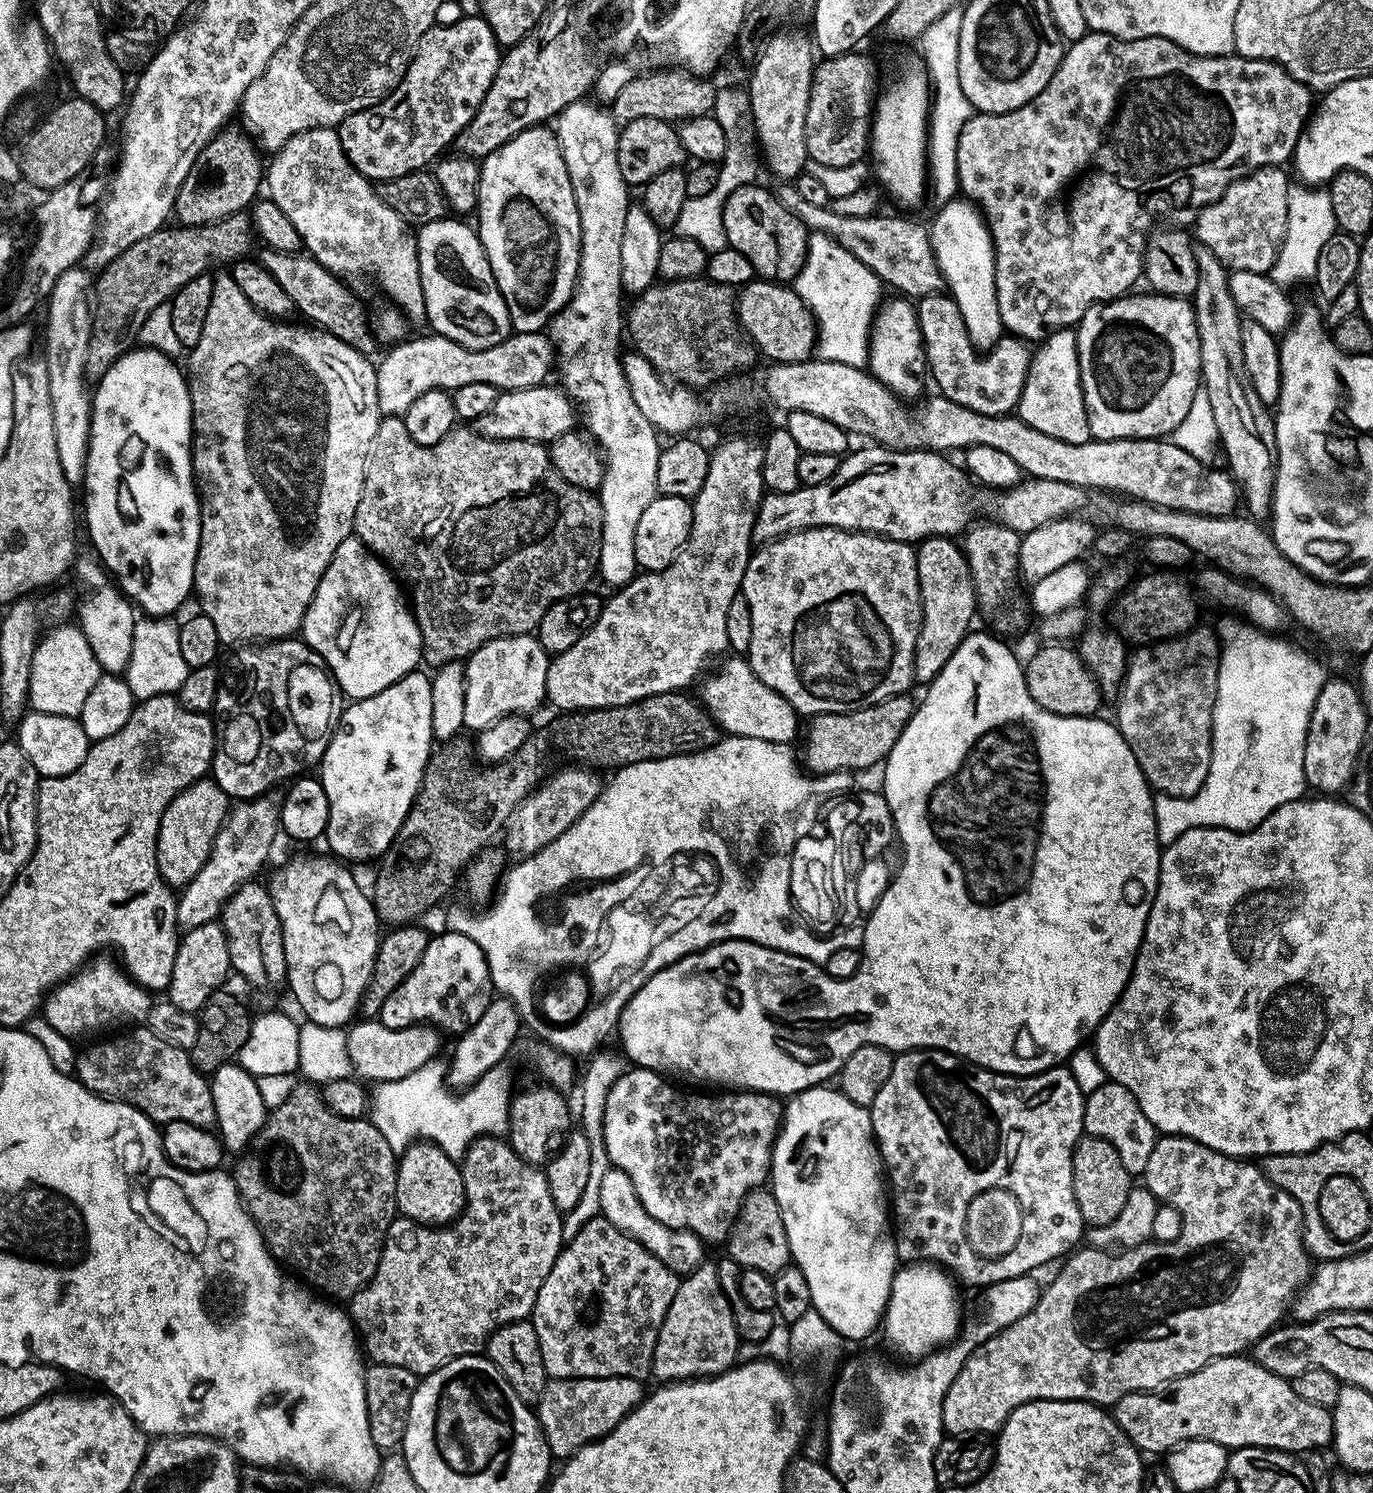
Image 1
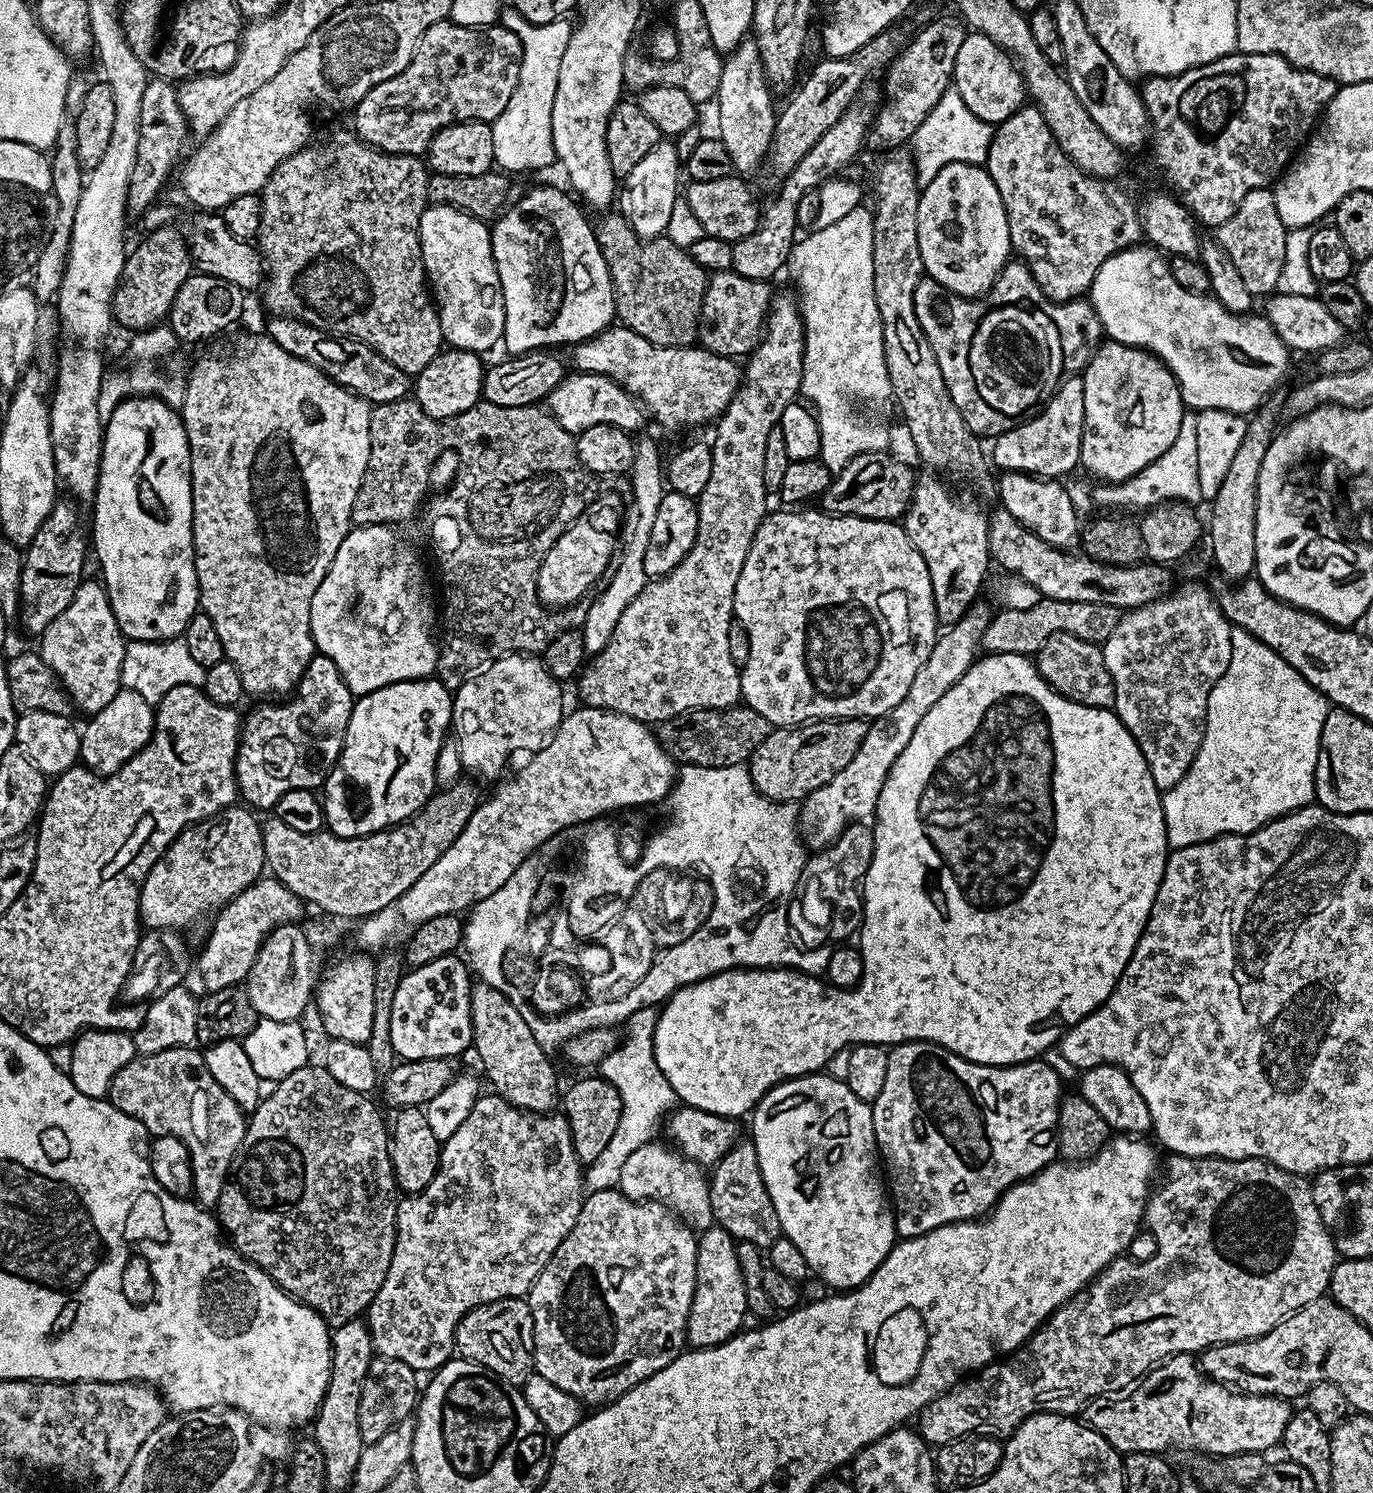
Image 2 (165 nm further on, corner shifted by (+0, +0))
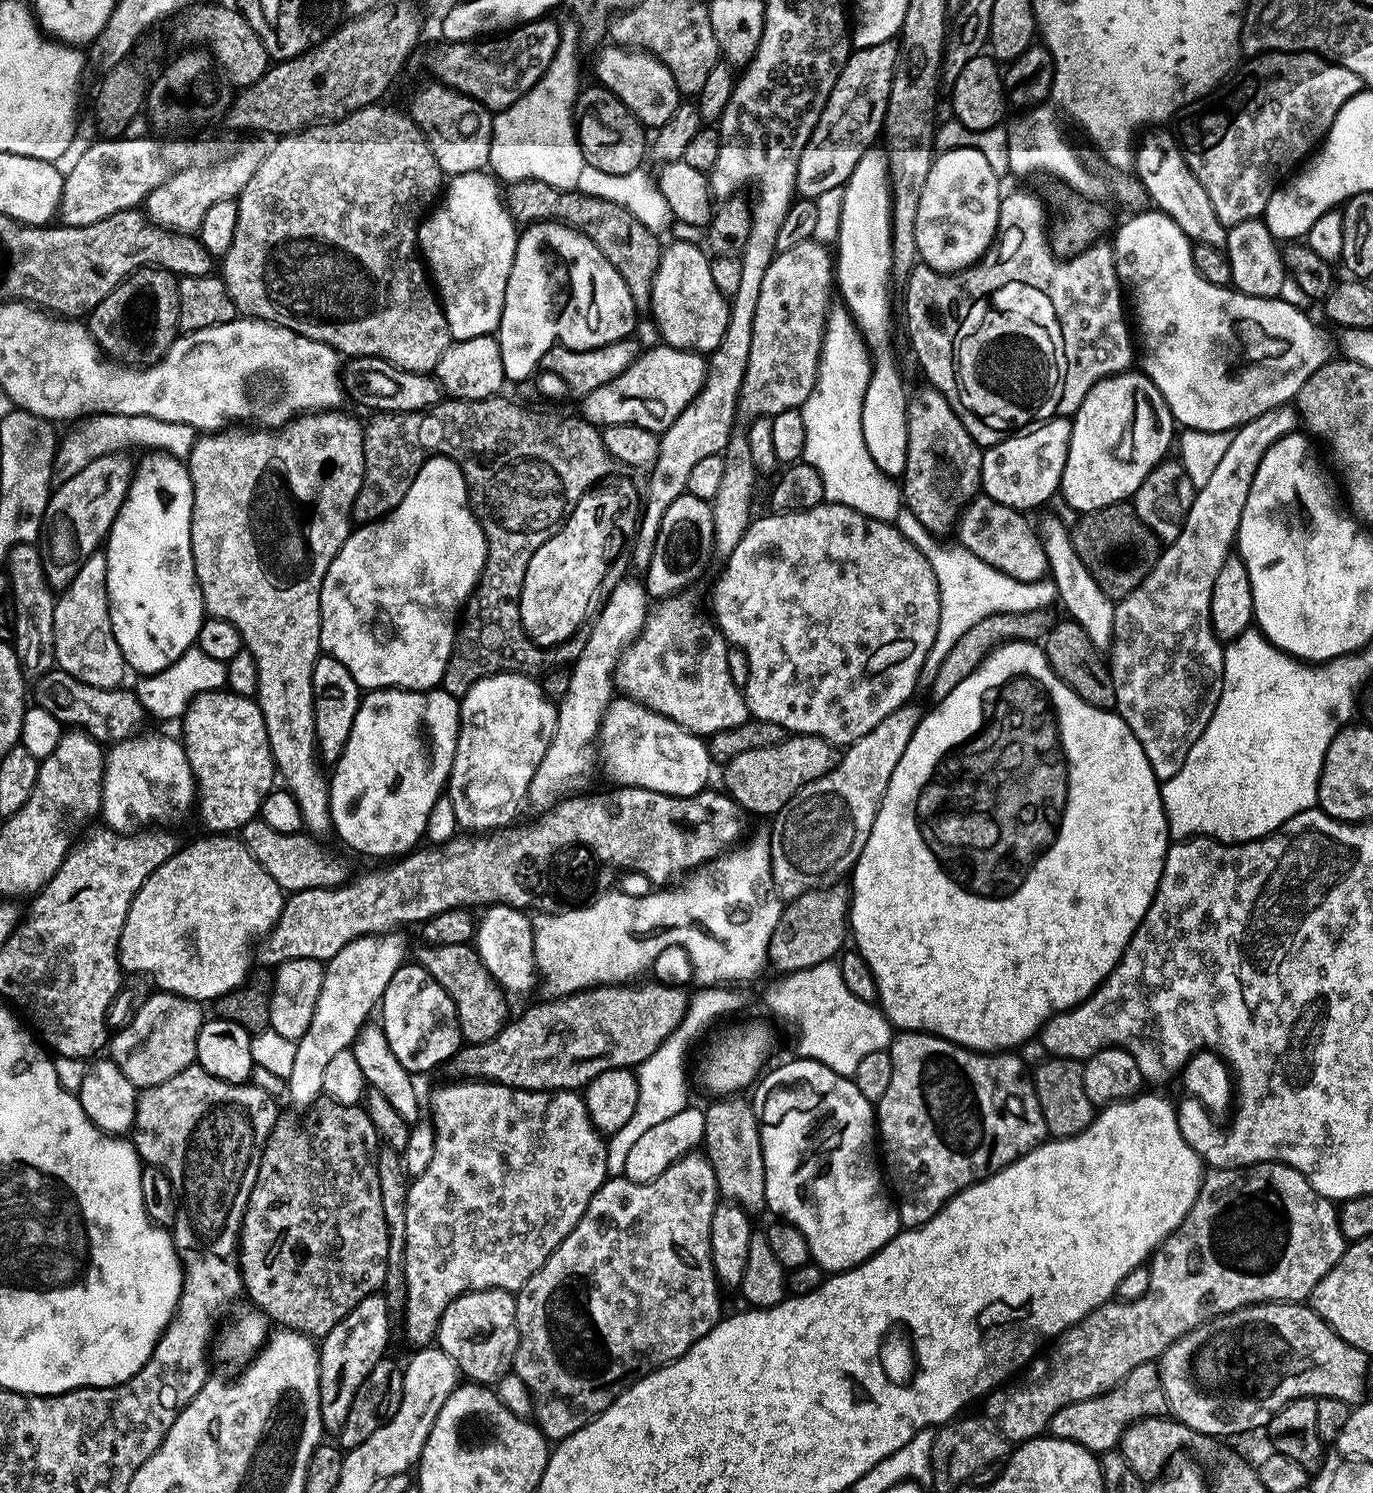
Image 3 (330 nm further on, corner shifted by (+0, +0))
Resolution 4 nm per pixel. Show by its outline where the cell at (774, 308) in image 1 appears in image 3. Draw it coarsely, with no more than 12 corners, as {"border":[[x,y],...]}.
{"border":[[699,243],[661,251],[650,313],[667,347],[711,354],[729,297]]}

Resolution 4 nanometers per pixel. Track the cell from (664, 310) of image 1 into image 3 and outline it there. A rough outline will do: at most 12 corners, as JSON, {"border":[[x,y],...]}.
{"border":[[513,180],[517,225],[555,220],[598,246],[637,309],[649,307],[661,237],[606,198]]}

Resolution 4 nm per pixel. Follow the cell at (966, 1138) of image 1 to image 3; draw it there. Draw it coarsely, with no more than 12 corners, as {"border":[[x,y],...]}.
{"border":[[901,1031],[875,1105],[915,1230],[1045,1143],[1033,1077]]}

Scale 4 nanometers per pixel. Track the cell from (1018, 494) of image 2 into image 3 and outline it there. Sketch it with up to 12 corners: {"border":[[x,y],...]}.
{"border":[[1042,527],[1050,579],[1067,615],[1111,649],[1116,604],[1086,570],[1069,529]]}

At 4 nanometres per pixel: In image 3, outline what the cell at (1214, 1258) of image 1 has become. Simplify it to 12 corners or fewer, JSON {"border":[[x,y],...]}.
{"border":[[1288,1164],[1199,1189],[1140,1298],[983,1401],[1009,1442],[1215,1316],[1304,1302],[1340,1261]]}

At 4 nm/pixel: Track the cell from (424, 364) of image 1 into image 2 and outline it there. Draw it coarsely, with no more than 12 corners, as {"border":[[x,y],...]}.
{"border":[[612,326],[571,349],[664,428],[711,425],[742,383],[733,357]]}

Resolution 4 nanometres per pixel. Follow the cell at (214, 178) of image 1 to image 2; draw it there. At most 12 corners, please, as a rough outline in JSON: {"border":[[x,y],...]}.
{"border":[[156,228],[127,253],[112,299],[135,334],[167,321],[193,275],[189,241]]}

